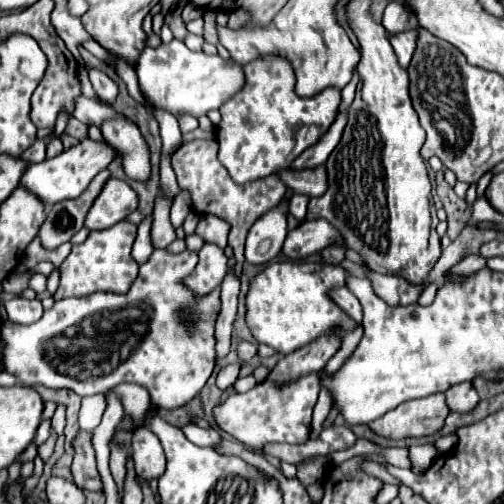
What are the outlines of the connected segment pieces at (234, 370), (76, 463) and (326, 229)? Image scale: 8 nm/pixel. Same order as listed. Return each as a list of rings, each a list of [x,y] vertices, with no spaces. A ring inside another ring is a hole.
[[[233,363],[233,365],[223,367],[223,369],[219,371],[219,375],[217,375],[217,387],[219,387],[221,391],[225,391],[229,385],[235,383],[237,375],[239,375],[239,363]]]
[[[79,429],[79,435],[81,437],[73,441],[73,449],[75,449],[73,465],[71,465],[73,481],[79,489],[97,493],[103,489],[103,483],[101,483],[97,463],[95,463],[95,449],[93,449],[91,437],[87,437],[89,435],[87,431]]]
[[[325,219],[303,221],[299,223],[299,227],[287,233],[287,239],[283,243],[283,255],[293,261],[299,261],[313,253],[319,253],[321,249],[333,243],[343,243],[343,239],[329,221]]]

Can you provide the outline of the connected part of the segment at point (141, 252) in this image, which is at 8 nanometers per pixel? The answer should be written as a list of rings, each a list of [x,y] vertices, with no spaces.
[[[147,215],[141,223],[139,223],[139,231],[137,231],[137,239],[133,243],[133,251],[131,251],[131,257],[143,265],[147,263],[149,255],[155,251],[153,247],[153,241],[151,241],[151,223],[153,223],[153,215]]]

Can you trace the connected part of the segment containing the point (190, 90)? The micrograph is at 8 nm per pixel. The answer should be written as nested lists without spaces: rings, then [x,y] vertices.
[[[173,39],[169,45],[159,45],[157,49],[145,47],[135,63],[135,73],[139,79],[139,89],[149,107],[169,111],[175,117],[201,117],[211,109],[219,109],[219,105],[229,99],[229,89],[235,93],[243,85],[241,65],[233,61],[225,63],[219,55],[209,57],[203,51],[189,51],[185,43],[177,39]]]

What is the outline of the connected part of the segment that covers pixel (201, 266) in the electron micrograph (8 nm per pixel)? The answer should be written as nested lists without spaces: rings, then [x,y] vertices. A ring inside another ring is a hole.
[[[205,243],[199,251],[199,263],[195,271],[185,279],[185,285],[197,295],[205,295],[217,285],[221,285],[227,273],[227,257],[223,249],[215,243]]]

